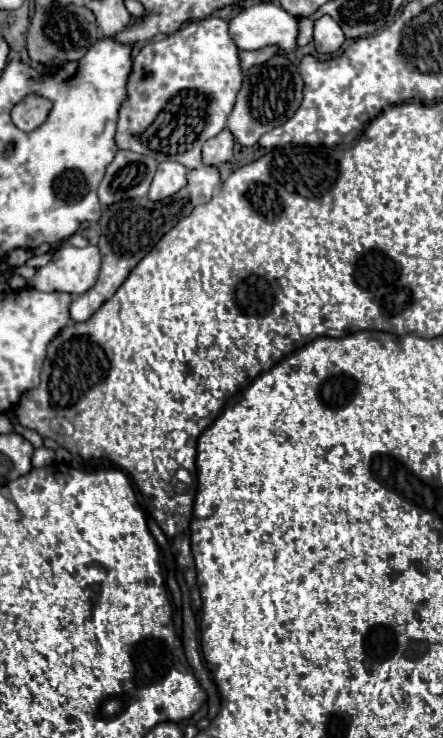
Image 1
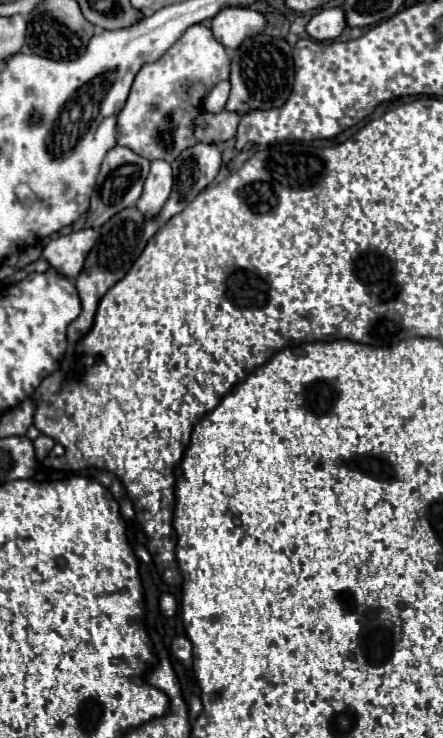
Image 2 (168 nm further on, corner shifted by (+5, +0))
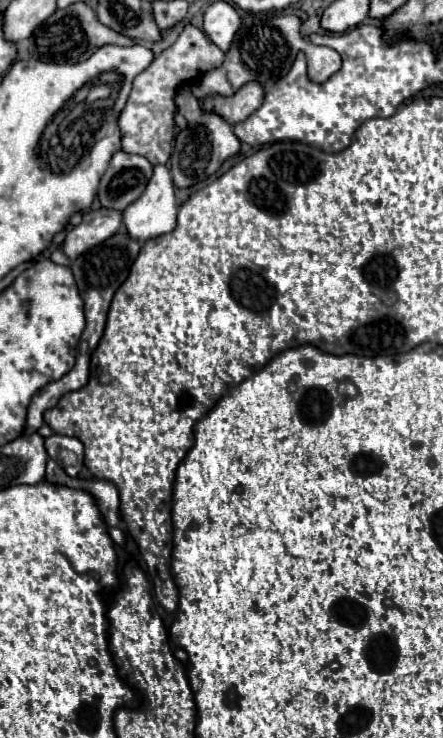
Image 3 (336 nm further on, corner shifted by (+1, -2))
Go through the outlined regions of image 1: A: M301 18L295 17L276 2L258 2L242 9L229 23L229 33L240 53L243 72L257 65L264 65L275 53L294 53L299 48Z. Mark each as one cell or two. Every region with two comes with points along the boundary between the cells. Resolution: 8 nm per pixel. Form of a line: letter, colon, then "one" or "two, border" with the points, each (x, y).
A: two, border (280, 50), (277, 47), (271, 46), (241, 52)

